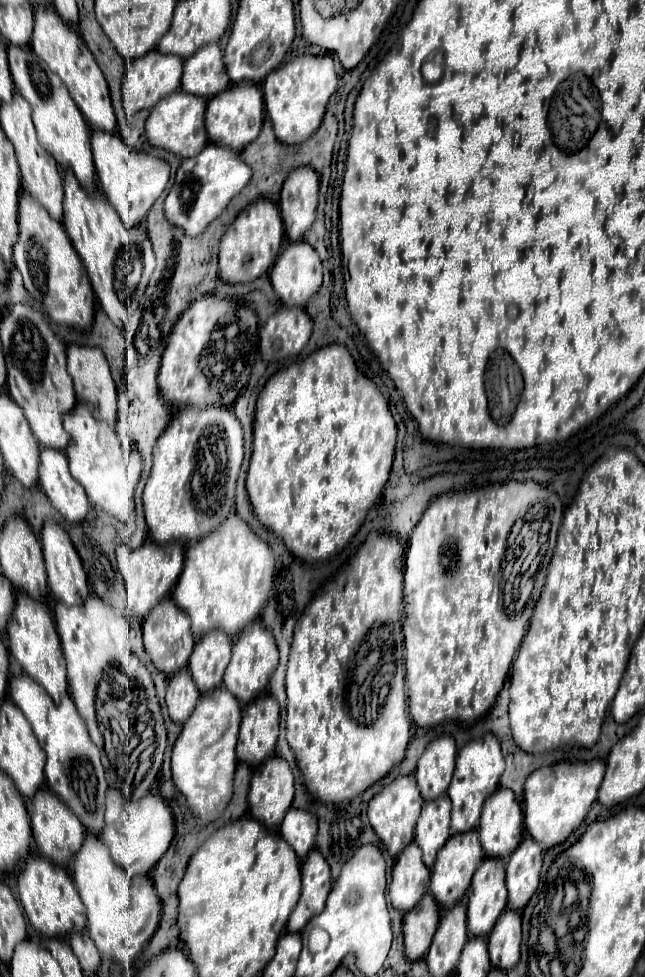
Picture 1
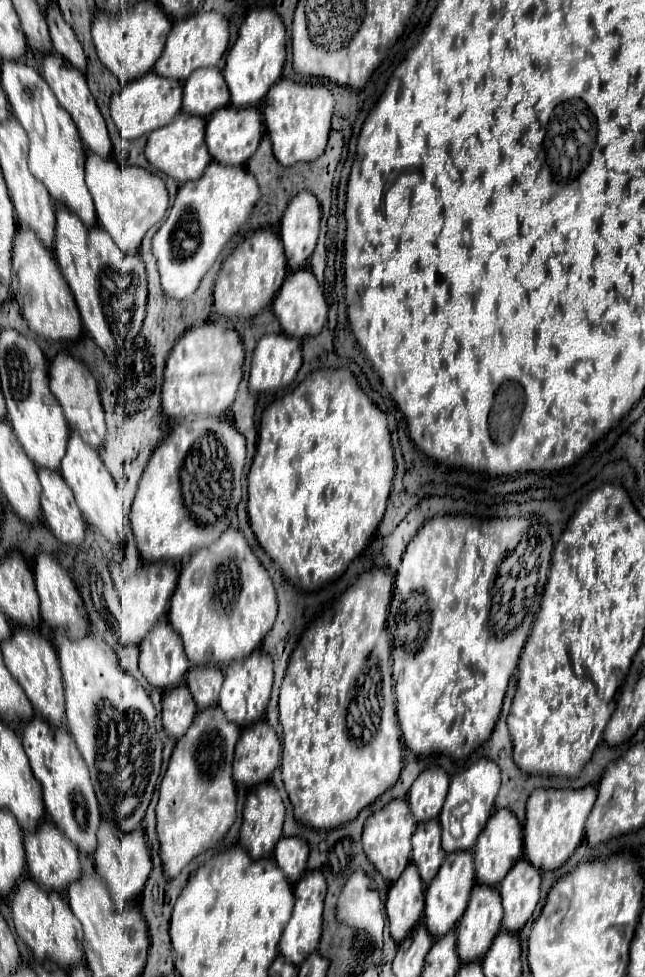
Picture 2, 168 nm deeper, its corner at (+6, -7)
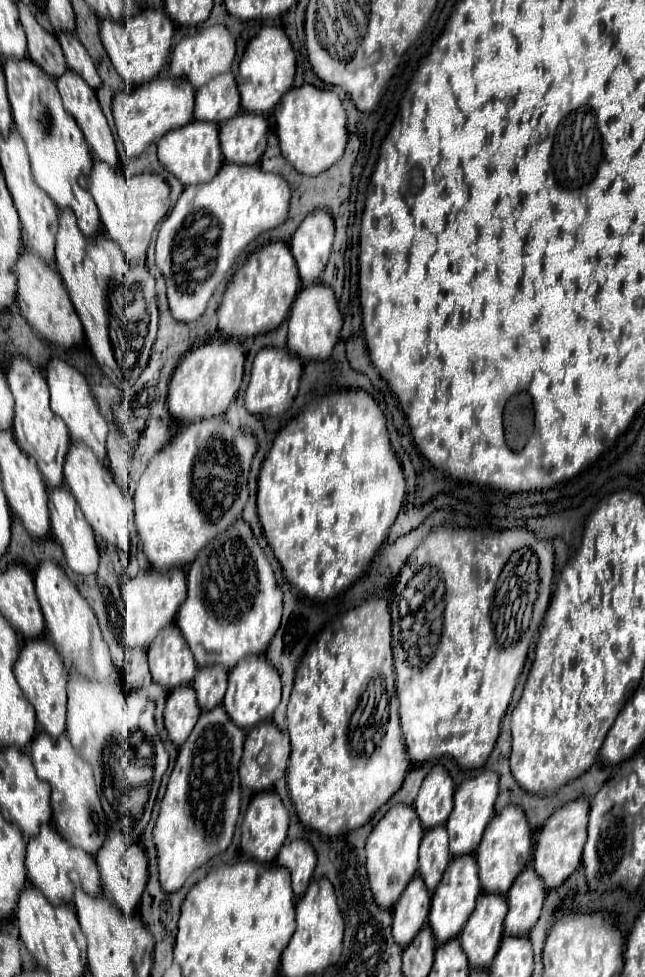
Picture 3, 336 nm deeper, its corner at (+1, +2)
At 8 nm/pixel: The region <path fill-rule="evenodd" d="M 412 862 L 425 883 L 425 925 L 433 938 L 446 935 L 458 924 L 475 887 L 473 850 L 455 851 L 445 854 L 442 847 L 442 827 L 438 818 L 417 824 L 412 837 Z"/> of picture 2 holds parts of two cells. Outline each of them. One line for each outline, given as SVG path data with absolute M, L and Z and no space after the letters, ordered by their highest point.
M438 818L417 824L412 837L412 846L412 862L418 867L422 882L427 886L438 873L445 858L442 827Z
M473 850L455 851L445 854L438 873L425 888L425 925L433 938L446 935L458 924L470 898L472 888L475 887L475 869Z

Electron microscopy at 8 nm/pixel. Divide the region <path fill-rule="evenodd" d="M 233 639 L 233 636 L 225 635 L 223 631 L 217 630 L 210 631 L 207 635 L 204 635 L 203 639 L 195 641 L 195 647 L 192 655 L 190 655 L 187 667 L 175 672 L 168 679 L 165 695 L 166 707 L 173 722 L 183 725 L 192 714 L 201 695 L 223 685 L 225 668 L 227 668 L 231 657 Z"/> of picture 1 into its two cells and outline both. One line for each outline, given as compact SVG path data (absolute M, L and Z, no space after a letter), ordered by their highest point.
M210 631L195 641L187 668L194 679L197 691L206 694L223 685L225 668L229 664L233 636L223 631Z
M187 667L171 675L165 695L167 712L171 720L183 725L192 714L201 695Z

